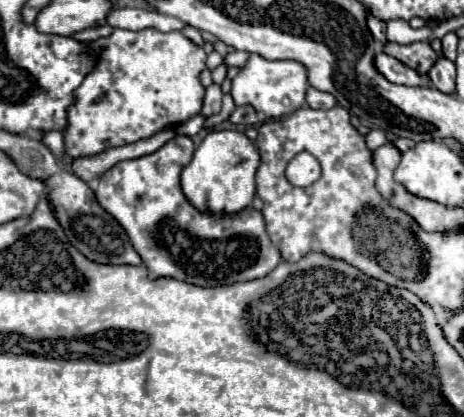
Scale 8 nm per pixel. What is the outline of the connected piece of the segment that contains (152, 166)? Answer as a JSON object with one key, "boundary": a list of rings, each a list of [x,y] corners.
{"boundary":[[[175,135],[151,155],[113,165],[99,179],[97,203],[127,231],[131,245],[149,269],[149,279],[173,277],[201,287],[217,287],[265,277],[279,265],[281,253],[269,241],[263,213],[253,207],[231,215],[201,213],[181,191],[179,173],[191,161],[193,151],[191,137]]]}

